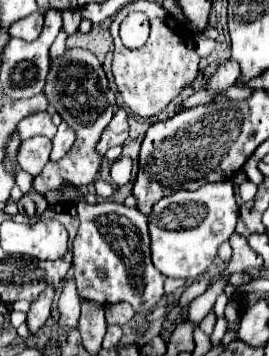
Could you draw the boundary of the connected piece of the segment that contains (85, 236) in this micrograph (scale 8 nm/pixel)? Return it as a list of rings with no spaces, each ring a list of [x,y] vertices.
[[[102,201],[97,204],[78,202],[76,208],[80,216],[80,228],[73,242],[73,269],[75,282],[78,284],[78,296],[92,300],[100,306],[128,302],[138,314],[150,312],[164,296],[164,290],[162,290],[164,276],[154,268],[150,260],[148,216],[142,214],[138,208],[126,208],[124,204],[111,201]]]

